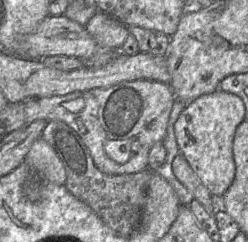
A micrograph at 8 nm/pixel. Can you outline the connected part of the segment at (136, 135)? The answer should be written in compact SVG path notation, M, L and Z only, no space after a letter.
M138 79L109 88L28 99L24 102L25 120L27 124L37 119L63 121L78 133L101 172L131 174L146 169L150 149L155 143L163 142L174 100L169 84Z

